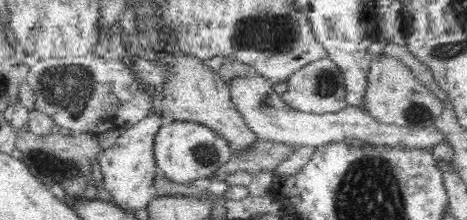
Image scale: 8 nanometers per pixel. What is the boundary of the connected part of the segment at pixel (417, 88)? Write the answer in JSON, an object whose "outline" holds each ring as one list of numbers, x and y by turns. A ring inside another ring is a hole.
{"outline":[[385,53,383,57,373,57,368,77,365,111,378,121,401,127,432,127,442,115,444,106,441,100,427,84,419,81,411,68,399,58]]}

